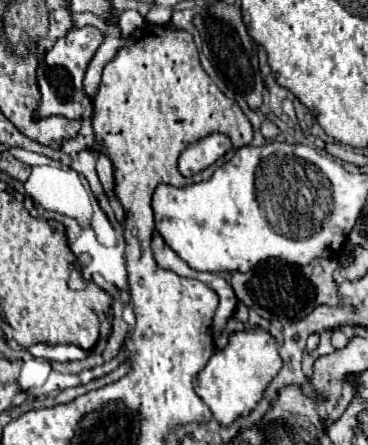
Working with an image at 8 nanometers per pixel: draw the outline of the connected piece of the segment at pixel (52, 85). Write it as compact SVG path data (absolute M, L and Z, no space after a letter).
M74 27L72 31L68 31L64 39L56 41L52 51L46 53L44 61L38 67L38 85L40 85L42 99L34 111L34 119L52 117L52 115L60 115L66 119L90 119L92 117L92 101L84 93L82 79L84 79L88 63L94 57L94 51L98 51L98 47L102 45L102 39L104 35L96 27L84 27L84 29Z

